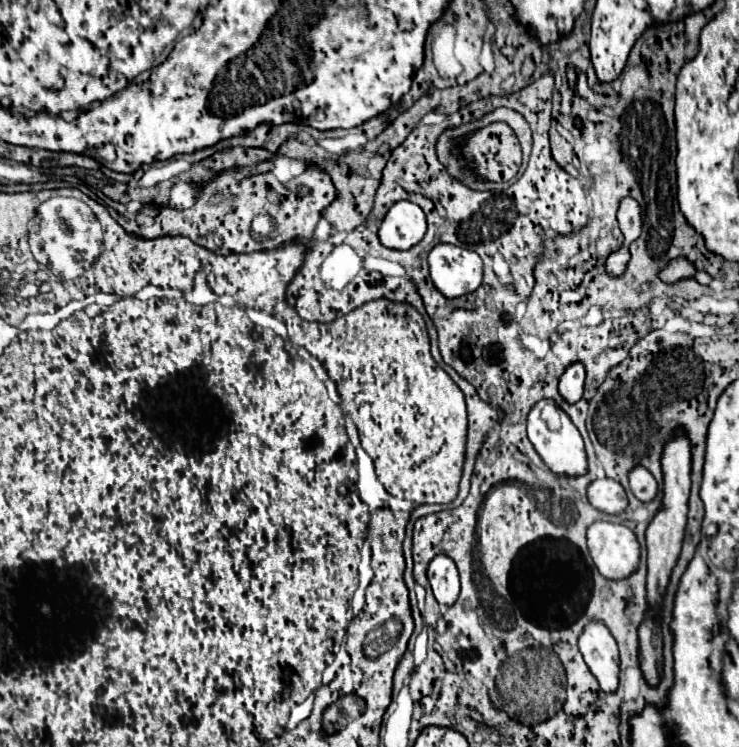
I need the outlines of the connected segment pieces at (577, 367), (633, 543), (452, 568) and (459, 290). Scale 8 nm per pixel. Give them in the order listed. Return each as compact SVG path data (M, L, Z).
M571 364L563 378L559 380L559 394L569 402L575 404L583 398L583 382L585 382L585 370L581 364Z
M595 522L587 530L591 558L607 580L629 578L641 558L641 548L633 530L615 522Z
M445 554L435 556L429 564L427 578L431 582L433 594L439 604L445 604L445 606L455 604L459 596L459 572L455 562L451 562L451 558L447 558Z
M439 244L429 252L431 280L445 298L459 298L481 286L483 260L477 252Z

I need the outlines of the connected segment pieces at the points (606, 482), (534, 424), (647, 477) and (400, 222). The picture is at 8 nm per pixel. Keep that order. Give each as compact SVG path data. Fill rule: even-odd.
M611 478L595 480L587 488L587 498L597 510L605 514L621 514L629 504L623 486Z
M543 400L533 406L533 410L529 412L529 420L527 420L527 434L529 434L529 440L535 446L537 454L541 456L541 460L547 464L547 468L551 472L555 472L559 476L573 476L573 478L587 474L587 454L585 454L583 438L581 438L579 430L573 426L573 422L567 418L567 414L563 410L559 410L553 400ZM543 410L553 410L559 414L559 428L557 430L549 428L549 424L543 416Z
M637 466L635 470L631 470L629 486L631 486L631 492L641 502L651 502L657 496L657 490L659 490L653 474L647 468L643 468L643 466Z
M401 200L395 202L383 218L379 228L379 240L383 246L393 250L409 250L419 244L425 236L427 220L419 206Z

